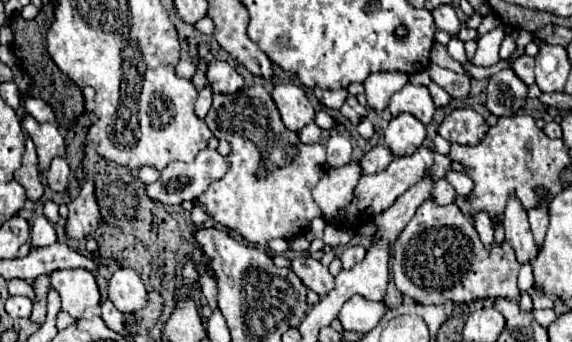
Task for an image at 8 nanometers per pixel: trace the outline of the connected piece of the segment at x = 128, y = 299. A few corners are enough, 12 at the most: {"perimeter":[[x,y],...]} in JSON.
{"perimeter":[[132,268],[114,272],[108,296],[120,312],[138,312],[148,290]]}

